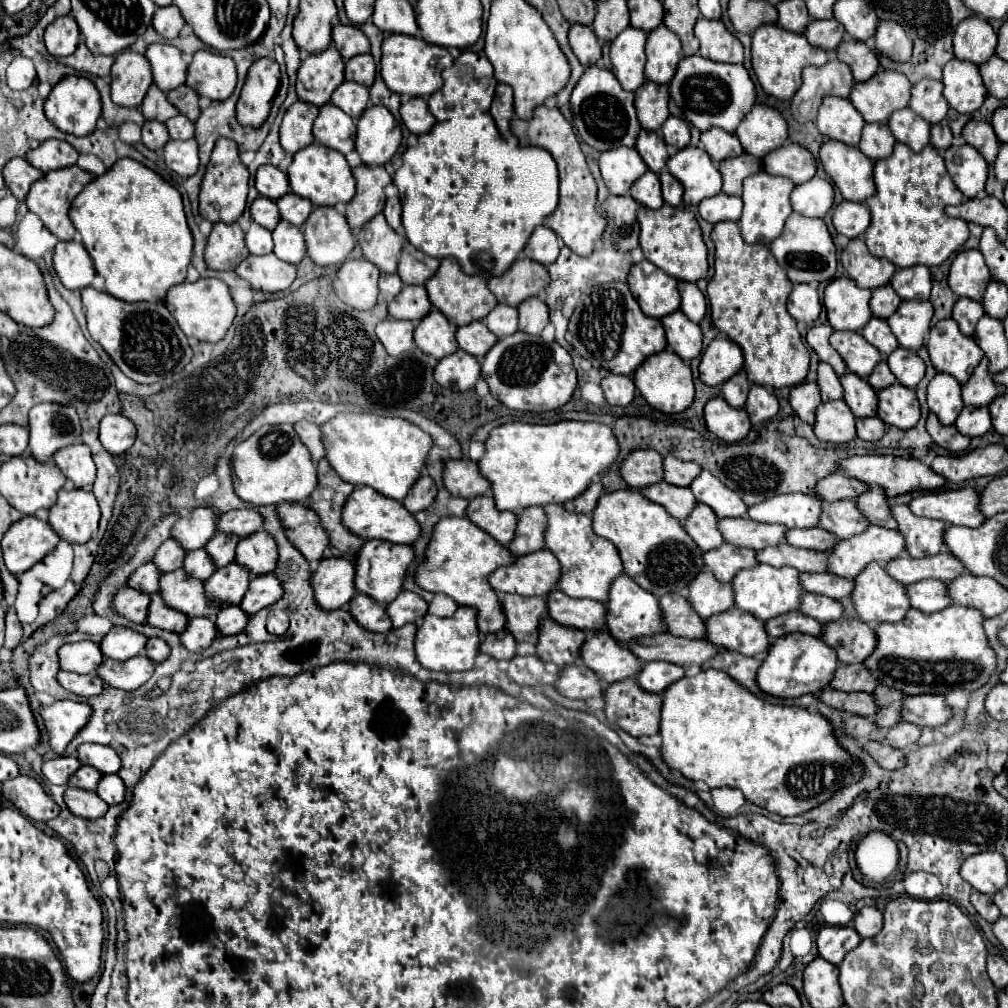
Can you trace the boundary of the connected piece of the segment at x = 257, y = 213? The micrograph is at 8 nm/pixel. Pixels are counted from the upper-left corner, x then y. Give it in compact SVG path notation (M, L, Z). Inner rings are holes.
M256 197L250 205L250 215L254 219L254 223L266 227L268 231L272 231L276 227L276 223L280 221L280 215L278 215L278 207L272 199L268 197Z

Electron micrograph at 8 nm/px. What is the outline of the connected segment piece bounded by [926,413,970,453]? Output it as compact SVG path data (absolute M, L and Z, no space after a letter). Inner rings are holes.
M930 413L930 415L928 415L926 429L928 429L930 437L934 439L934 443L936 443L936 445L940 445L940 447L944 447L944 449L948 449L948 451L962 453L962 451L966 451L966 449L968 449L970 439L968 439L968 437L964 437L964 435L960 435L960 433L956 431L956 427L954 427L954 425L948 425L948 427L946 427L946 425L942 425L934 413Z

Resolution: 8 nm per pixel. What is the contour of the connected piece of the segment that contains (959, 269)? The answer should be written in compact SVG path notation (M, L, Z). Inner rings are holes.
M978 249L960 251L948 273L948 287L958 297L968 297L980 301L990 283L990 271Z

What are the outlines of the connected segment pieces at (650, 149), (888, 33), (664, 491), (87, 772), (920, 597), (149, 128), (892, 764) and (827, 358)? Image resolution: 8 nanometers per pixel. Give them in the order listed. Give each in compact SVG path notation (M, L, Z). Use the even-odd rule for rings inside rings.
M642 129L638 135L638 141L636 141L636 151L644 159L644 163L650 167L650 171L660 173L664 169L668 151L666 151L666 143L660 133Z
M880 21L876 31L876 49L892 61L908 61L912 55L912 41L896 21Z
M660 481L656 485L650 485L650 487L642 489L642 493L650 501L660 503L662 507L666 507L670 511L670 515L674 515L682 523L688 519L688 515L692 513L692 509L698 503L688 487L676 487L676 485L670 485L666 481Z
M80 767L80 771L76 771L76 775L72 775L72 779L68 781L68 785L74 785L74 787L80 787L80 789L88 789L88 791L94 791L98 787L102 779L102 773L96 771L94 767Z
M926 579L914 585L908 585L908 597L914 609L922 613L936 613L952 605L952 597L948 593L948 583L938 579Z
M144 121L142 125L142 143L152 149L152 151L160 151L166 143L168 143L168 129L164 123L160 121Z
M864 741L864 749L884 767L884 769L902 769L906 767L906 753L902 749L896 749L888 743L878 741Z
M828 323L824 325L814 325L808 335L806 341L808 345L816 351L816 355L820 357L820 361L832 365L832 369L836 371L836 375L844 375L846 373L846 365L842 361L842 357L836 353L836 349L830 345L830 335L832 335L832 327Z

